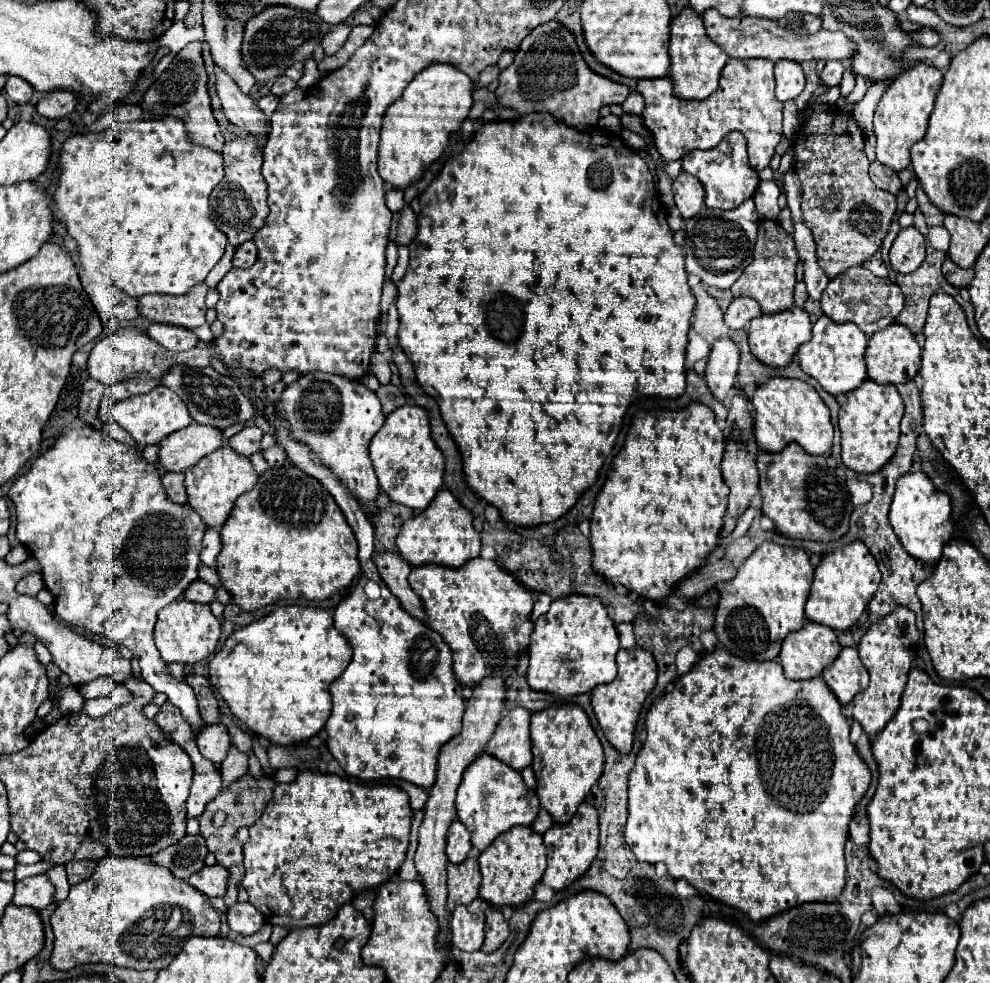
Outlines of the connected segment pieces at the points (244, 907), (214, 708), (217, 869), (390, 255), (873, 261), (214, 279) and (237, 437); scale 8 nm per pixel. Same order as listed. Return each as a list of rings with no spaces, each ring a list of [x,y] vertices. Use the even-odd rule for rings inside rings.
[[[236,902],[236,906],[228,908],[226,918],[230,930],[242,936],[254,934],[264,926],[264,916],[250,902]]]
[[[188,676],[186,682],[194,688],[196,692],[196,698],[198,698],[198,710],[200,710],[200,716],[206,724],[218,724],[220,722],[220,716],[218,716],[218,700],[214,696],[214,690],[210,686],[210,682],[204,678],[204,676]]]
[[[220,864],[204,866],[200,872],[192,874],[188,878],[188,882],[196,890],[200,890],[204,896],[208,896],[208,898],[212,898],[212,896],[224,896],[226,886],[228,886],[228,872]]]
[[[390,242],[388,250],[386,250],[386,280],[390,280],[394,266],[396,266],[396,244]]]
[[[871,257],[866,262],[864,262],[862,266],[869,269],[877,277],[887,278],[889,275],[887,266],[879,257]]]
[[[227,245],[225,249],[224,256],[222,256],[222,260],[210,270],[210,274],[206,276],[206,284],[212,288],[212,286],[216,286],[222,278],[224,278],[224,274],[232,268],[232,258],[235,253],[235,248],[233,246]]]
[[[244,428],[238,434],[234,434],[228,442],[230,442],[230,448],[236,450],[240,456],[250,456],[260,450],[262,436],[264,432],[260,428]]]

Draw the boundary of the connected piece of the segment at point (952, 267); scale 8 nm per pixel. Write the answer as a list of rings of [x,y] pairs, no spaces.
[[[946,258],[946,262],[942,264],[942,274],[948,280],[948,284],[956,286],[956,288],[968,288],[968,284],[974,278],[974,270],[964,270],[960,266],[956,266],[950,258]]]

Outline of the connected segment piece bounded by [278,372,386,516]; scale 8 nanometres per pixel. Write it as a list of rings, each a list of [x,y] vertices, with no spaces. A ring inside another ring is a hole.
[[[308,372],[284,390],[278,408],[288,418],[292,436],[308,444],[314,454],[318,454],[320,460],[350,488],[350,492],[354,492],[368,516],[374,516],[378,482],[368,456],[368,444],[386,420],[376,392],[358,380],[340,374]]]

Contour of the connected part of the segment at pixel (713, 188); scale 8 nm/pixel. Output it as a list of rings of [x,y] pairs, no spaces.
[[[728,134],[716,148],[708,152],[690,152],[682,158],[684,172],[696,176],[706,190],[706,206],[720,208],[720,210],[732,210],[740,206],[746,198],[752,198],[760,178],[748,164],[746,154],[746,138],[742,134]]]

